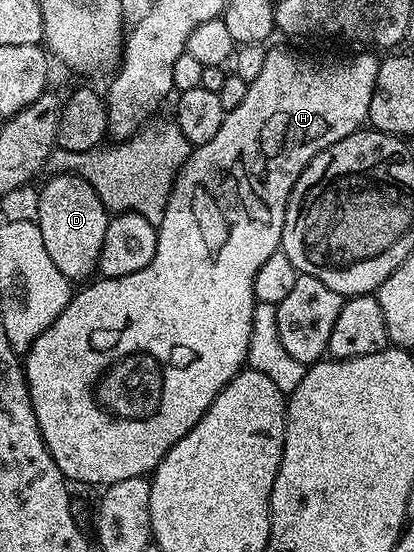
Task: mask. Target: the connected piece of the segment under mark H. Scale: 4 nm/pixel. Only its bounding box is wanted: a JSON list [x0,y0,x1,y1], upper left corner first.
[23,49,381,488]

